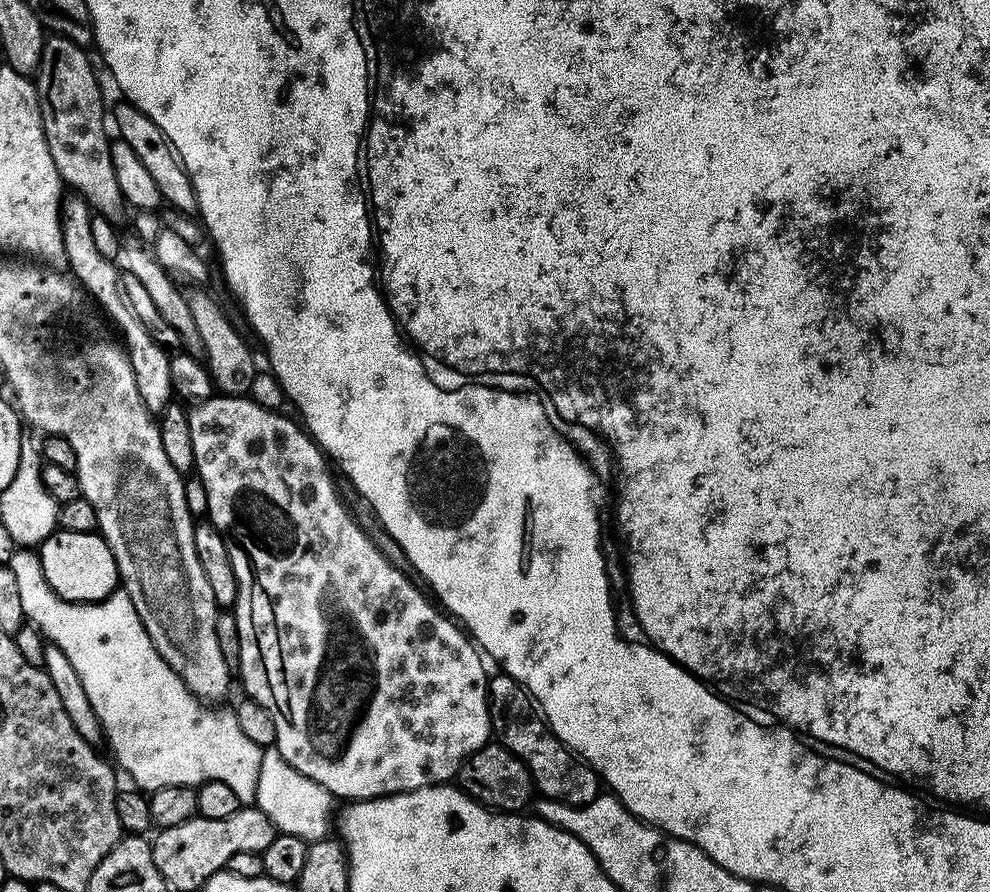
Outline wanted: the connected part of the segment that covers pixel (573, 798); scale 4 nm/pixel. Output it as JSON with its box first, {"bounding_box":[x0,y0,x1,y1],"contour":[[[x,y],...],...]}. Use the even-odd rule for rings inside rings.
{"bounding_box":[488,674,602,808],"contour":[[[503,674],[493,675],[488,681],[488,717],[492,723],[492,736],[503,748],[508,748],[530,770],[535,791],[545,800],[557,800],[572,808],[582,808],[594,802],[602,792],[602,781],[589,764],[585,764],[576,753],[571,752],[552,733],[552,727],[544,719],[539,704],[535,703],[525,688],[514,678]]]}

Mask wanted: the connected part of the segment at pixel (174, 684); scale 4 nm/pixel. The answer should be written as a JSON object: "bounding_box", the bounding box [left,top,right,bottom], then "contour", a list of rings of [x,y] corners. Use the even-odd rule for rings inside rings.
{"bounding_box":[8,549,262,806],"contour":[[[17,549],[8,565],[14,571],[14,578],[18,578],[25,617],[56,644],[58,650],[70,658],[70,666],[78,670],[86,698],[90,698],[90,706],[94,706],[94,714],[100,719],[104,740],[116,755],[115,763],[123,775],[125,772],[133,780],[137,789],[150,794],[162,786],[199,786],[207,780],[217,780],[226,782],[226,786],[238,794],[241,805],[248,806],[255,801],[262,748],[242,732],[235,711],[220,708],[215,712],[212,709],[215,707],[202,702],[184,685],[162,654],[158,654],[154,642],[150,642],[150,634],[146,634],[138,610],[134,610],[134,602],[130,602],[123,590],[117,590],[95,604],[74,604],[62,599],[46,582],[40,557],[35,551]]]}

